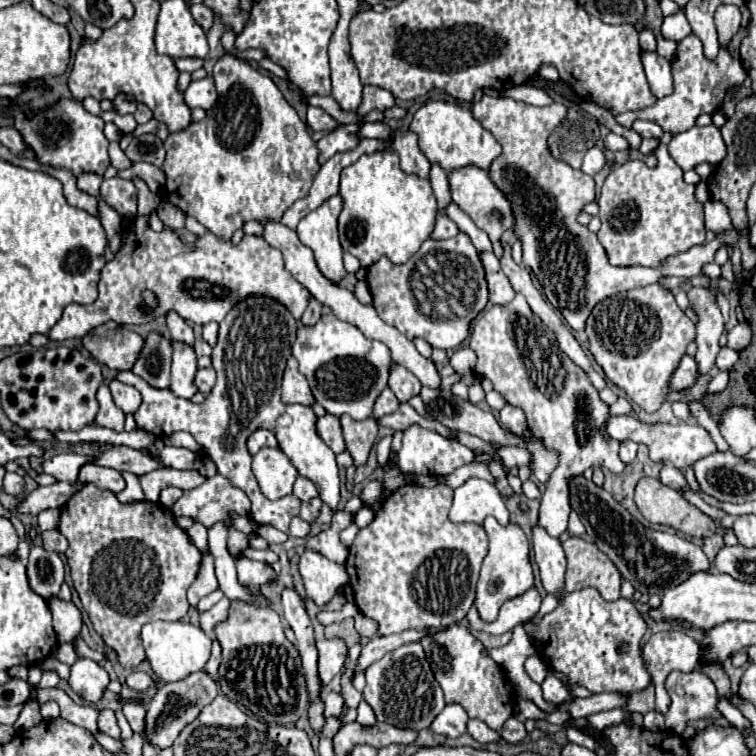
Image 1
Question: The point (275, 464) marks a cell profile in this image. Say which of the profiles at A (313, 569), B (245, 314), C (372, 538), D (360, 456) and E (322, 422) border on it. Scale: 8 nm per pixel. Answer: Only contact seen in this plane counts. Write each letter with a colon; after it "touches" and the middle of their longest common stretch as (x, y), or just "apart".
A: apart
B: touches (263, 493)
C: apart
D: apart
E: apart

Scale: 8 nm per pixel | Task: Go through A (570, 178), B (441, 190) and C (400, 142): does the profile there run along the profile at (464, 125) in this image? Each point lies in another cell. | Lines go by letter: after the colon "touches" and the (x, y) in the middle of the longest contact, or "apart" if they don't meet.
A: touches (491, 133)
B: touches (441, 167)
C: touches (419, 147)

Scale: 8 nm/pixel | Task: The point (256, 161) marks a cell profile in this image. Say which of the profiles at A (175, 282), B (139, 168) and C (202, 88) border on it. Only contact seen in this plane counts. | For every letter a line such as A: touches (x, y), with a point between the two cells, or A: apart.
A: touches (218, 236)
B: touches (165, 178)
C: touches (216, 92)

